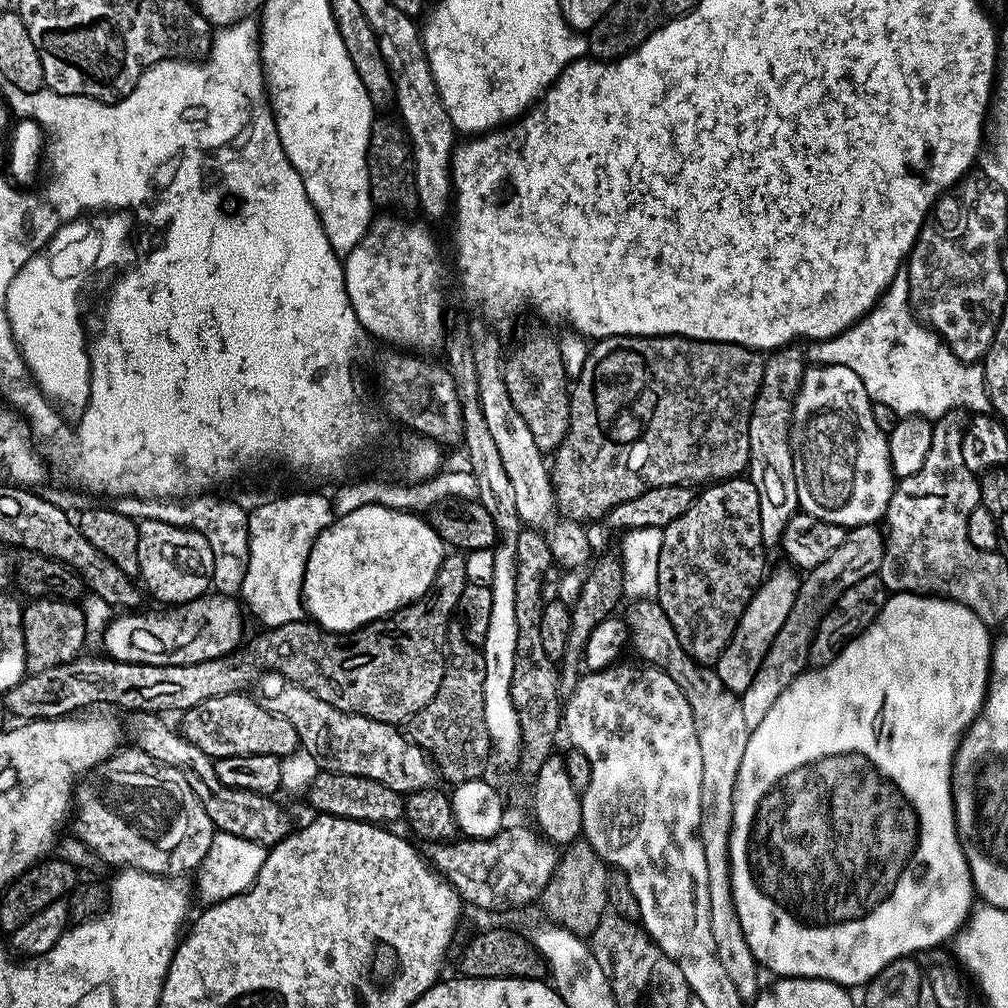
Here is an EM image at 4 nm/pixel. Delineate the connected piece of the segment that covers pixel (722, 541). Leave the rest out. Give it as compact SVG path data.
M733 478L731 480L721 480L705 487L701 492L704 493L701 496L699 493L693 499L690 510L686 510L686 514L682 514L682 518L670 522L670 526L663 528L664 541L662 542L660 560L660 585L655 599L662 606L666 616L670 618L670 626L674 626L674 634L678 634L678 642L682 642L686 654L690 654L690 658L694 658L696 663L701 666L712 666L715 665L716 659L728 649L728 643L732 641L732 635L746 610L746 606L752 601L752 596L756 593L756 589L766 579L766 567L764 568L764 532L766 532L766 525L764 525L760 517L758 490L753 486L751 479Z

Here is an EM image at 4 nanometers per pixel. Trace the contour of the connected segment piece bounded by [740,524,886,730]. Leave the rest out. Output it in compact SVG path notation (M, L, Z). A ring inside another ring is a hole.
M864 524L860 528L851 529L845 535L842 546L838 546L838 550L834 550L834 554L830 554L830 558L826 558L822 566L811 569L803 577L798 598L782 630L778 632L778 638L774 638L766 658L762 658L762 666L758 666L754 682L750 682L750 686L746 686L740 696L742 714L746 717L749 730L756 728L758 722L766 718L766 713L770 711L770 706L774 706L774 702L778 702L782 690L786 690L790 682L794 682L794 678L798 678L809 667L808 650L812 646L812 639L816 637L816 628L836 599L846 590L850 590L850 586L879 573L884 561L886 536L878 529L876 524Z

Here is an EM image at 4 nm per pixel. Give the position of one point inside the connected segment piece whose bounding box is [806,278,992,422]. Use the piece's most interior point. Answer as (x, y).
(903, 364)

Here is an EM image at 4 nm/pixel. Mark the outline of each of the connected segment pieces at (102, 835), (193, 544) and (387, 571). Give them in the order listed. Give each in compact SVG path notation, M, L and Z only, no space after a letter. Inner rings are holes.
M129 746L119 752L119 750L113 751L112 757L105 760L99 768L88 773L77 783L76 791L74 793L74 816L80 821L76 824L75 835L88 847L92 852L96 853L97 857L101 861L108 864L116 864L115 866L123 866L125 868L136 868L139 872L149 872L155 876L166 876L169 878L177 878L183 872L188 872L199 869L204 859L207 856L207 852L211 848L211 842L214 835L214 825L210 814L206 814L206 810L202 806L202 802L194 794L194 790L190 790L190 782L181 774L177 768L171 768L165 764L160 764L154 758L150 758L150 754L140 751L135 746Z
M156 520L139 521L138 562L138 576L143 587L147 591L149 588L164 606L190 604L193 600L201 599L213 587L216 567L214 553L206 538L189 528L179 528Z
M366 505L352 514L337 516L314 542L304 575L307 615L328 632L357 632L376 620L427 596L446 555L446 545L427 519L410 511L392 511L382 505Z

